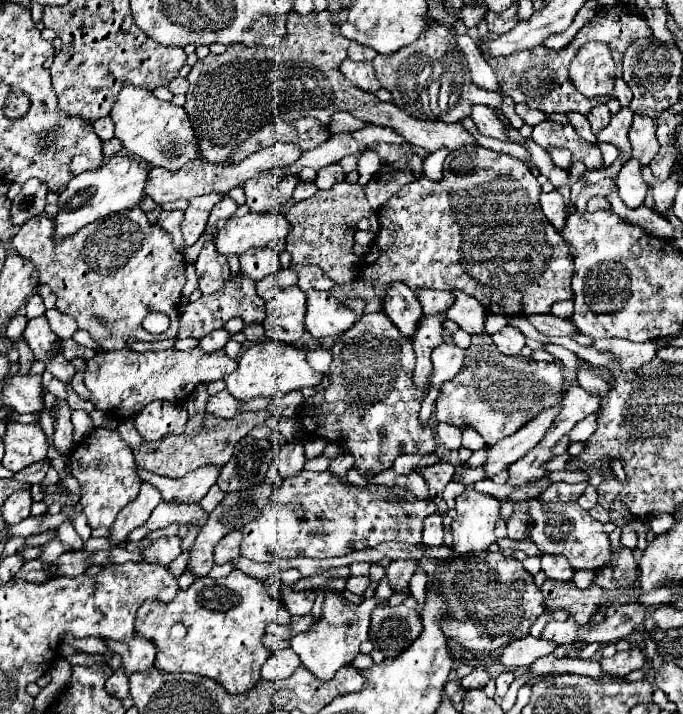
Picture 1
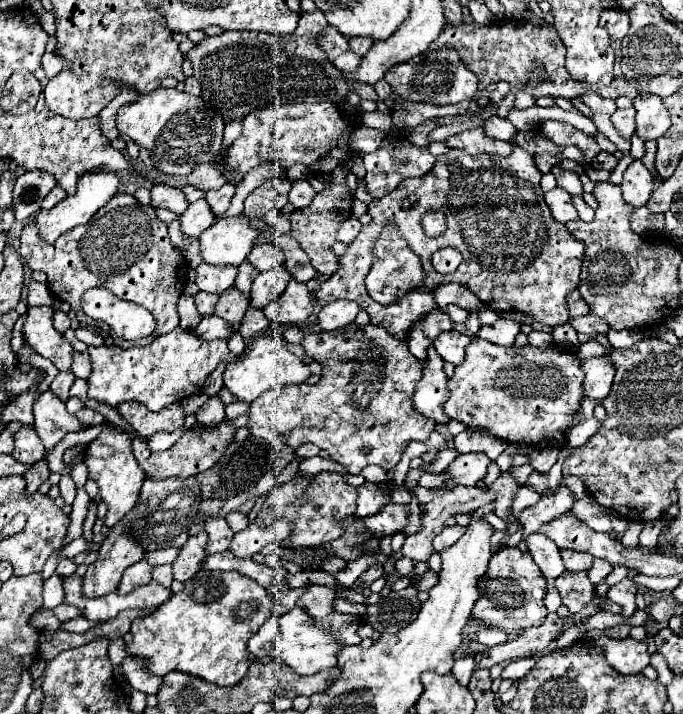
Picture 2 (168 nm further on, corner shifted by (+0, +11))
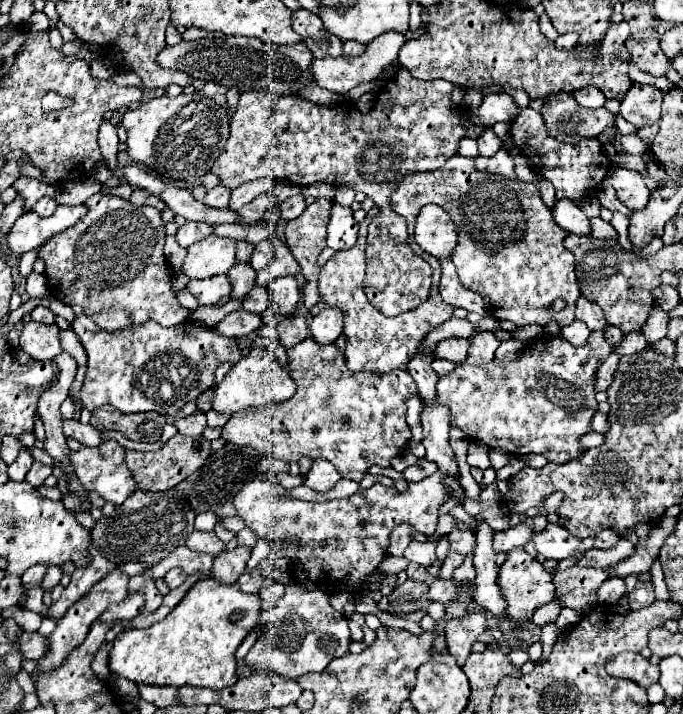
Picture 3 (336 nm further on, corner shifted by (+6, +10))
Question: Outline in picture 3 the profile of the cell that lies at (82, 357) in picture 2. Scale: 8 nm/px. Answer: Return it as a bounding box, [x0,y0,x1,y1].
[61,329,87,367]

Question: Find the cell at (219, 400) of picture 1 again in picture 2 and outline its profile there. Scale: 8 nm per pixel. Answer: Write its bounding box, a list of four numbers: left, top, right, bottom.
[195,396,225,426]

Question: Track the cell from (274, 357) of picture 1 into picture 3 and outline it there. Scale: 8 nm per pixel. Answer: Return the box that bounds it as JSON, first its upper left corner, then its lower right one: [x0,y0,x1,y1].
[213,347,297,413]

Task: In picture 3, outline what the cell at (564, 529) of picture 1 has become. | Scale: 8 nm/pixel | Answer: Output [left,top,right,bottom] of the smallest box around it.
[531,523,581,561]

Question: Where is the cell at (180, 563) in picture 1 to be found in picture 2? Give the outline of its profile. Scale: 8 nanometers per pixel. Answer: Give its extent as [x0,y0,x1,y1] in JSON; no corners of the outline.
[153,564,173,588]

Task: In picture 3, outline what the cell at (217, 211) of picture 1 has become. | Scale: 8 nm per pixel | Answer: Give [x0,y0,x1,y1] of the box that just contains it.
[203,185,231,209]

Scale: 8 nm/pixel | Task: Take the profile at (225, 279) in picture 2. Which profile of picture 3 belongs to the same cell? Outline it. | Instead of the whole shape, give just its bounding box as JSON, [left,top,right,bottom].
[187,275,231,305]

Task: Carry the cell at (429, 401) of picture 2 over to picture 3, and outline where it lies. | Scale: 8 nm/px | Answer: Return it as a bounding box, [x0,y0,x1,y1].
[421,399,459,475]

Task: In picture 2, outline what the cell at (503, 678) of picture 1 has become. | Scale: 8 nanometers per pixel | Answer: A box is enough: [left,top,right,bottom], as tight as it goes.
[503,658,535,680]

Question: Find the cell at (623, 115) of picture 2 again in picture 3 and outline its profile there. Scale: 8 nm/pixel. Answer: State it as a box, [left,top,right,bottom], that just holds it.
[541,93,615,143]

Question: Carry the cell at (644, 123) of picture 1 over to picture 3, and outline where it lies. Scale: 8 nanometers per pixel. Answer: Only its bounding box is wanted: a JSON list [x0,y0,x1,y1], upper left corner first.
[621,85,663,129]

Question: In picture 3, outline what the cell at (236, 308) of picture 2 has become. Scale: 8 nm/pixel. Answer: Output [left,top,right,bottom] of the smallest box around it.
[229,263,255,299]

